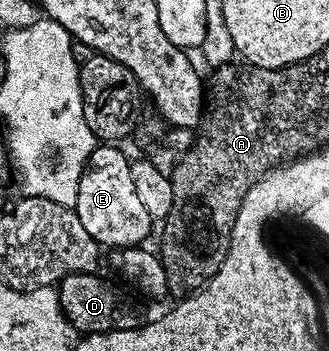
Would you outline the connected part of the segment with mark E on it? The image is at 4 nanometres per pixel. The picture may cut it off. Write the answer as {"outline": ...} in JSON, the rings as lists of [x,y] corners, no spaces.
{"outline":[[[98,146],[88,158],[86,171],[80,178],[80,190],[73,209],[84,225],[84,230],[107,249],[133,248],[141,245],[150,232],[152,221],[148,210],[136,195],[136,185],[132,182],[131,157],[126,157],[118,146]]]}

